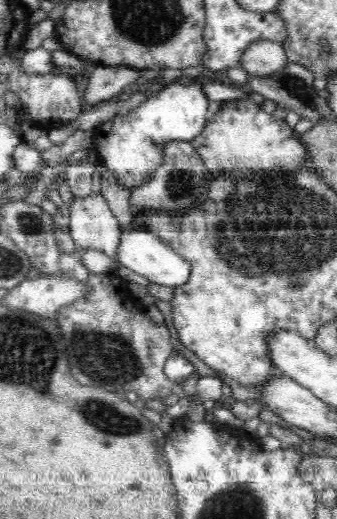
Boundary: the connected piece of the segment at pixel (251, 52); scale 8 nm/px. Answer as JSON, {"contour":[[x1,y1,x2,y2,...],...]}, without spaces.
{"contour":[[257,41,245,50,242,67,251,76,273,76,289,63,288,55,281,44,273,41]]}

